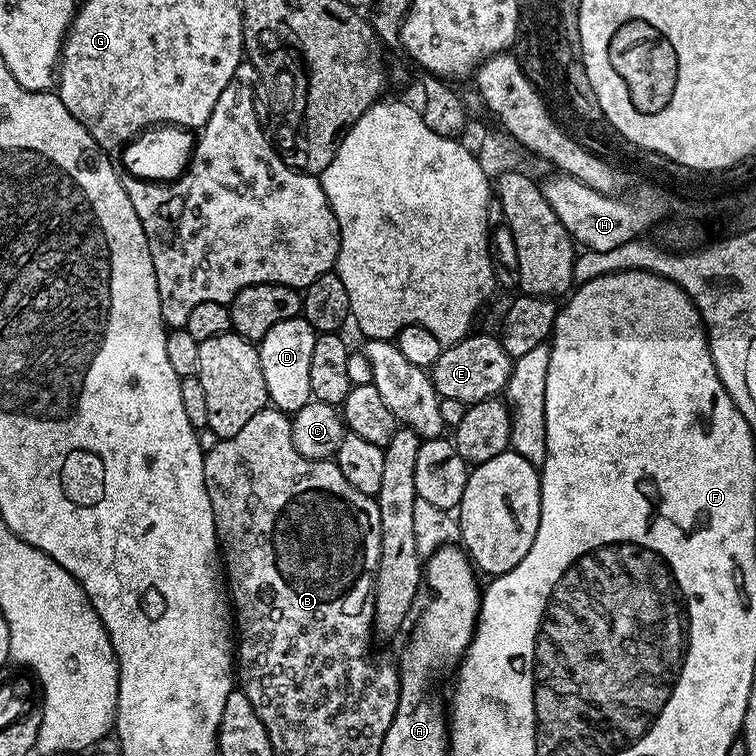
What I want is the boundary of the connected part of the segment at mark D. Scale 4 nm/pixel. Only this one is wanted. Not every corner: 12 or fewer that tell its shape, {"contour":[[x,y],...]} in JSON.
{"contour":[[303,315],[258,341],[271,407],[291,414],[312,399],[317,335]]}

